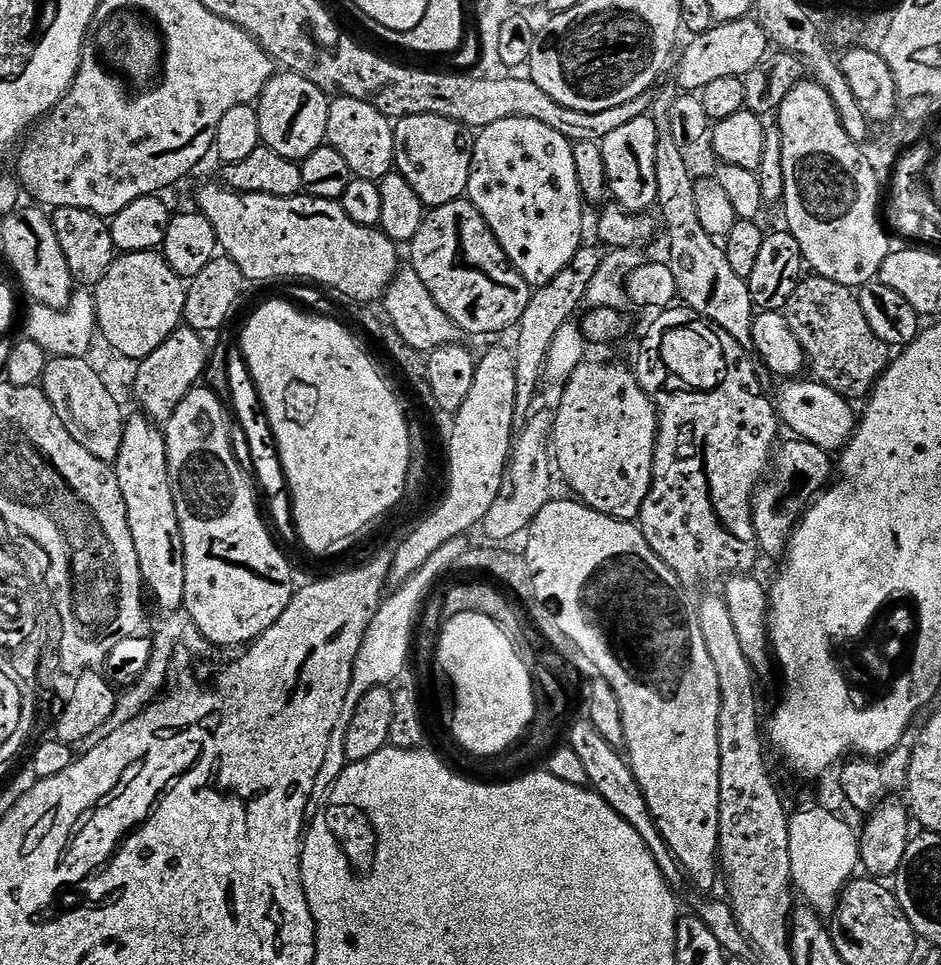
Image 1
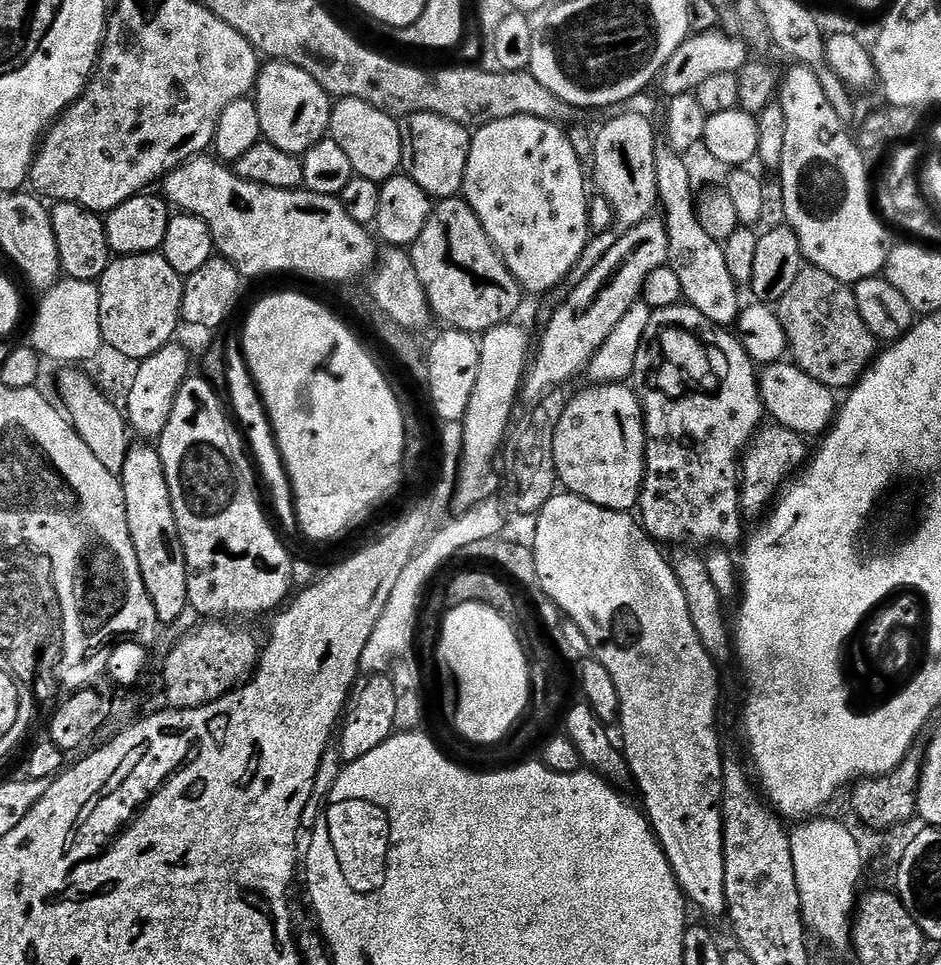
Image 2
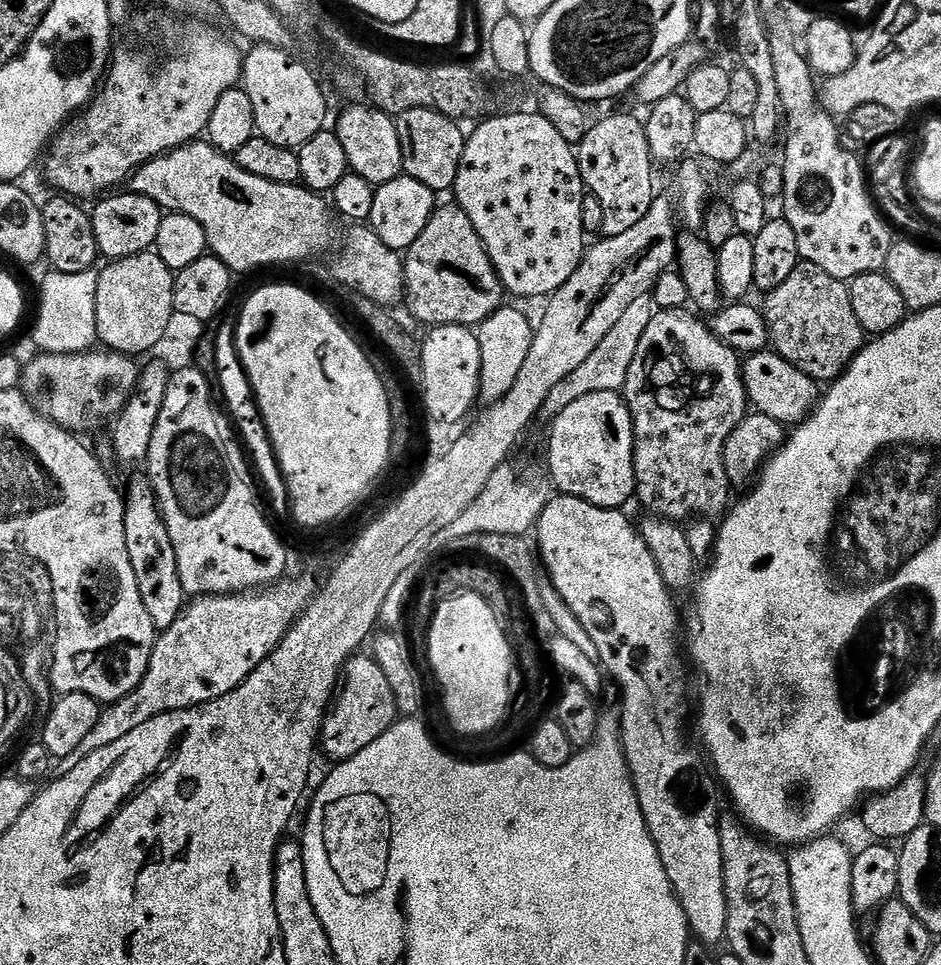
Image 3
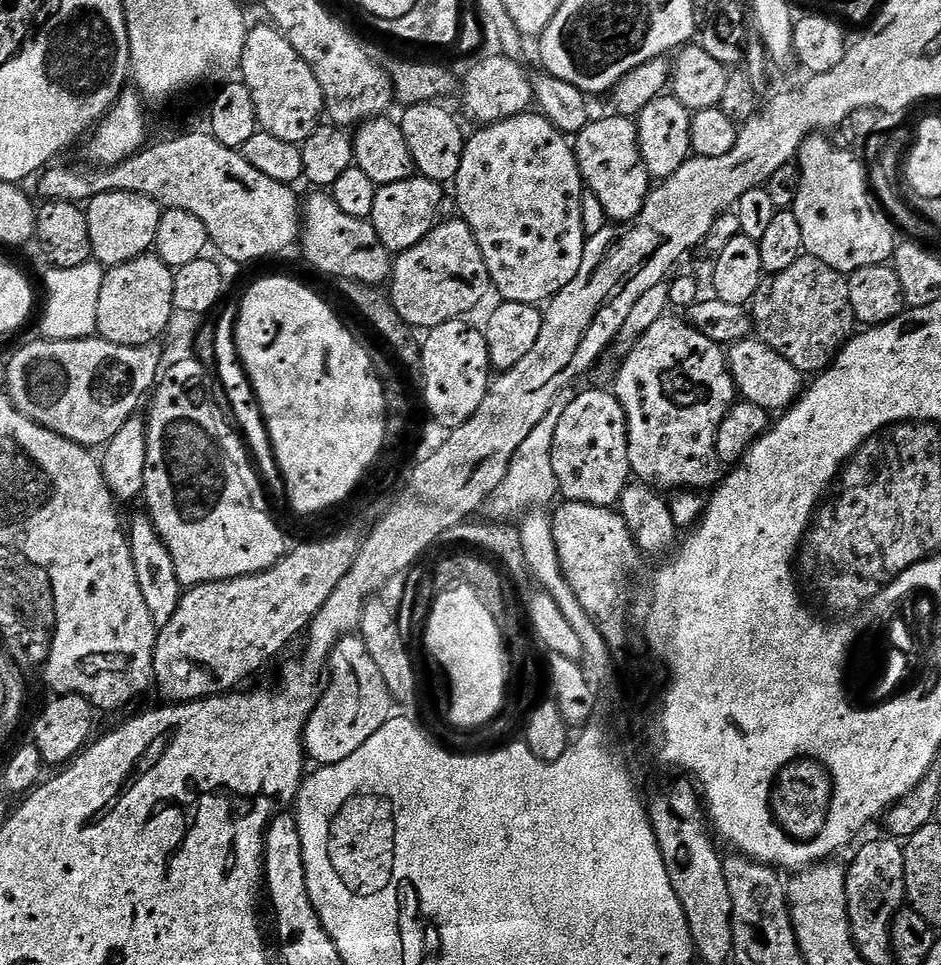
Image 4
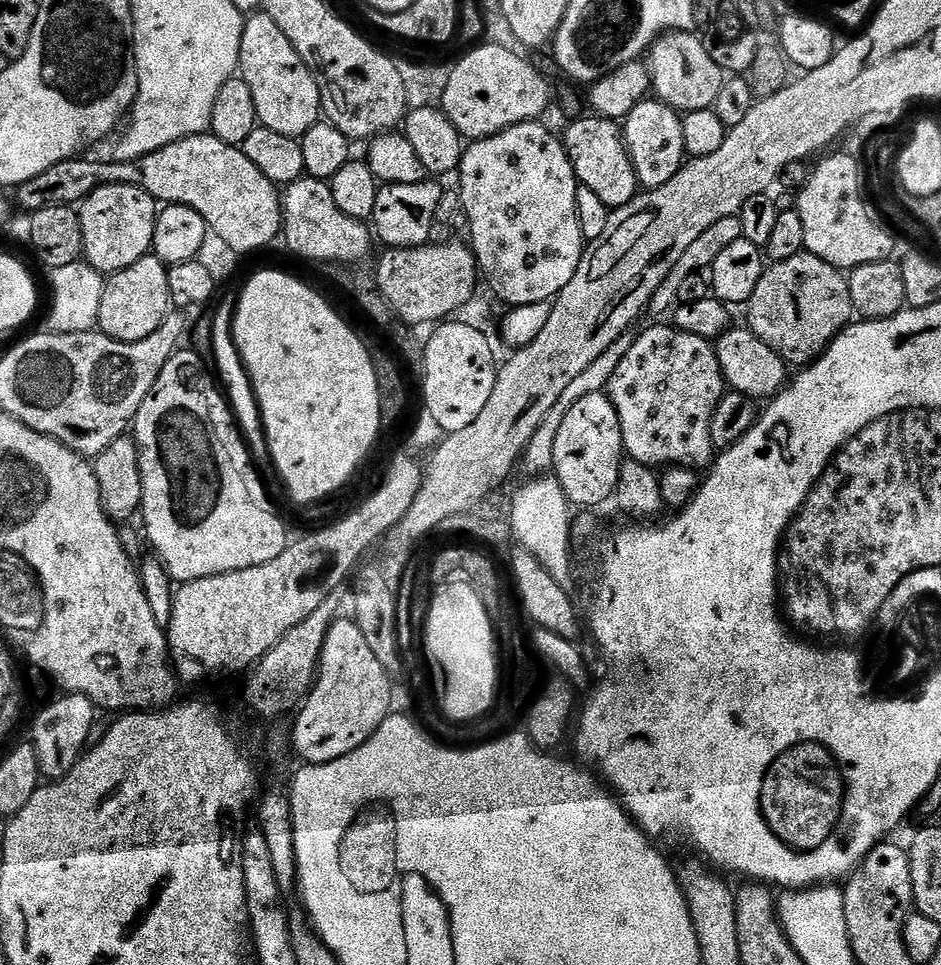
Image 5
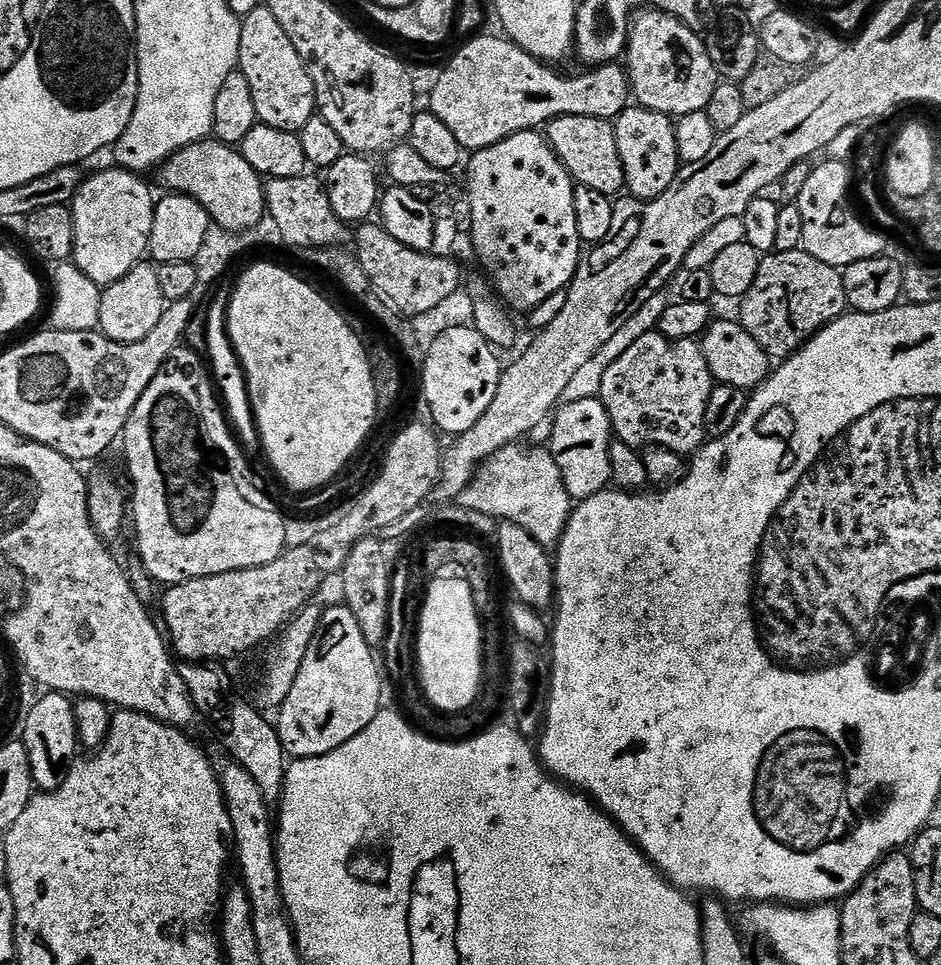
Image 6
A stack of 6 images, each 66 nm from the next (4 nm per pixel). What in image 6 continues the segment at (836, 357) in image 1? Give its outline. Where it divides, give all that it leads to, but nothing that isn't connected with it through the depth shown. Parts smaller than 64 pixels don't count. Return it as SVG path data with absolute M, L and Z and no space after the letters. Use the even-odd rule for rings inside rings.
M773 252L758 266L754 286L739 301L739 324L762 346L769 357L783 362L800 351L816 333L849 311L844 273L826 262L818 262L809 252Z

